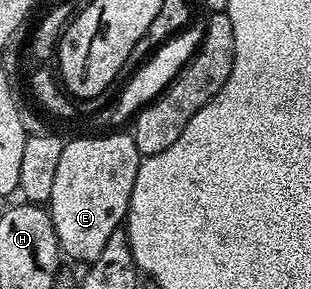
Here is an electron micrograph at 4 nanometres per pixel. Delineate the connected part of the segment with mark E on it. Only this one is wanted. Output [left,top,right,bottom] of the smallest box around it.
[47,131,142,263]

